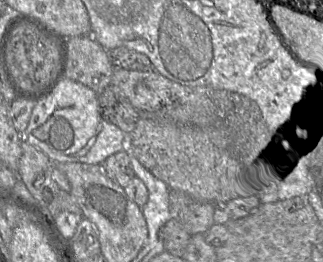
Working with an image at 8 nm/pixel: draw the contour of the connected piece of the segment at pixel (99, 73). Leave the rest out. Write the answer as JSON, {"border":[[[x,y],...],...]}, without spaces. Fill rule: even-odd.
{"border":[[[92,36],[69,38],[66,48],[68,53],[66,78],[82,83],[97,95],[111,86],[115,67],[110,52]]]}

